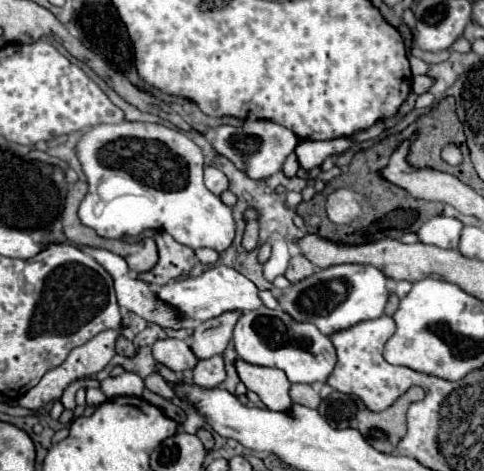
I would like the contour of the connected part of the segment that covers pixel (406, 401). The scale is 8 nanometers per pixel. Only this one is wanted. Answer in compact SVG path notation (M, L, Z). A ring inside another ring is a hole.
M411 387L405 395L401 395L389 409L381 411L381 413L373 413L365 407L365 403L355 397L355 395L345 395L345 393L337 393L333 391L327 399L321 401L319 413L327 419L327 423L331 423L331 427L353 427L359 429L361 435L381 453L395 453L397 443L405 437L407 433L407 425L405 425L405 413L409 409L409 405L413 401L423 401L425 399L425 391L421 387Z

